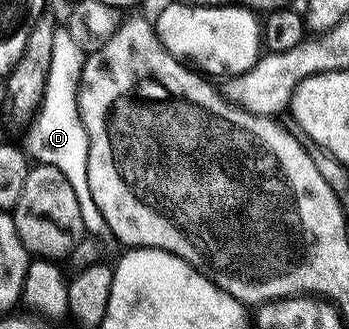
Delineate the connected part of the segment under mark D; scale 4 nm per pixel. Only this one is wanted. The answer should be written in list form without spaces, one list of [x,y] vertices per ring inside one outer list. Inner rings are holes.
[[[59,28],[53,36],[53,64],[49,64],[43,103],[29,130],[31,133],[29,154],[36,163],[57,168],[57,172],[65,175],[65,180],[69,180],[73,193],[77,195],[77,204],[81,204],[84,231],[90,237],[96,238],[99,243],[107,244],[112,241],[111,229],[105,216],[101,216],[101,208],[97,208],[97,204],[93,201],[93,192],[89,188],[89,140],[85,124],[79,115],[79,81],[83,71],[85,50],[79,47],[80,39],[72,34]]]

